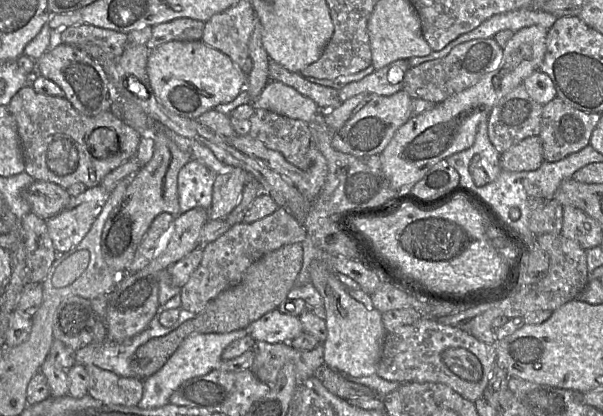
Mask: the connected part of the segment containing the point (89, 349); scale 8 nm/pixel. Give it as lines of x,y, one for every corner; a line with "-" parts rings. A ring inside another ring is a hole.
179,293
167,301
166,304
159,306
155,316
141,333
120,344
109,340
103,343
91,343
87,347
76,351
75,364
94,365
121,377
135,377
130,362
137,349
152,339
169,334
181,324
192,320
196,316
196,313
182,307
181,293
-
171,308
178,308
180,316
173,326
163,326
161,323
162,314

